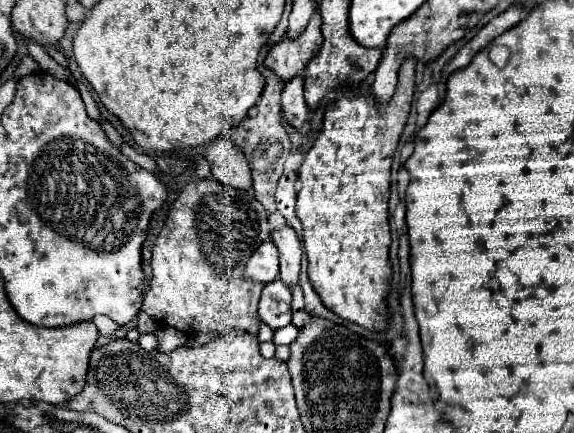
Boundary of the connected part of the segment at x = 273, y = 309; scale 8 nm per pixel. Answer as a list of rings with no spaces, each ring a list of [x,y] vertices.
[[[273,280],[263,288],[259,300],[259,318],[273,330],[291,322],[291,290],[281,280]]]

